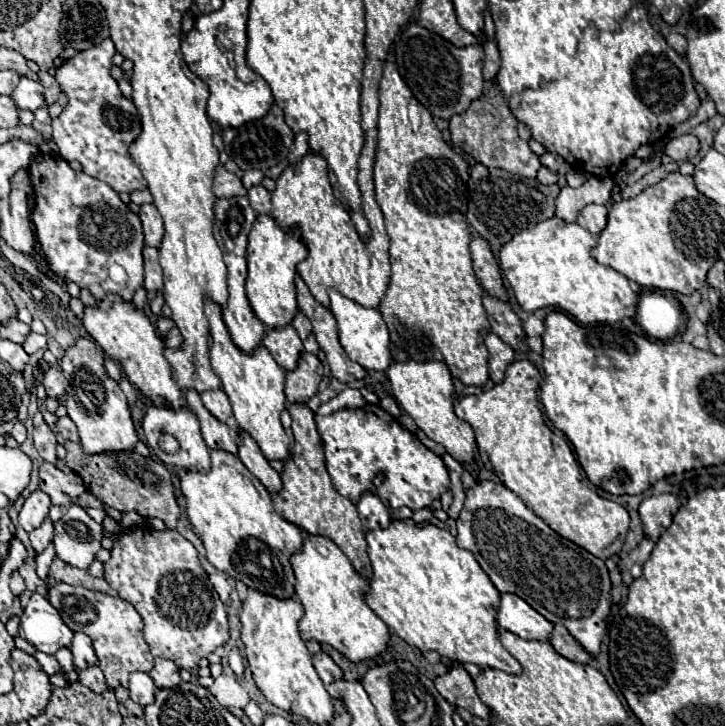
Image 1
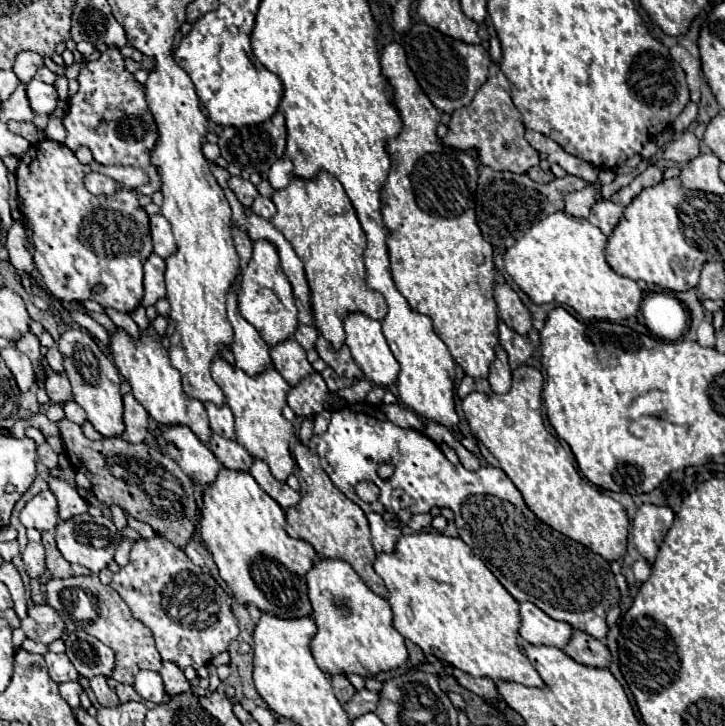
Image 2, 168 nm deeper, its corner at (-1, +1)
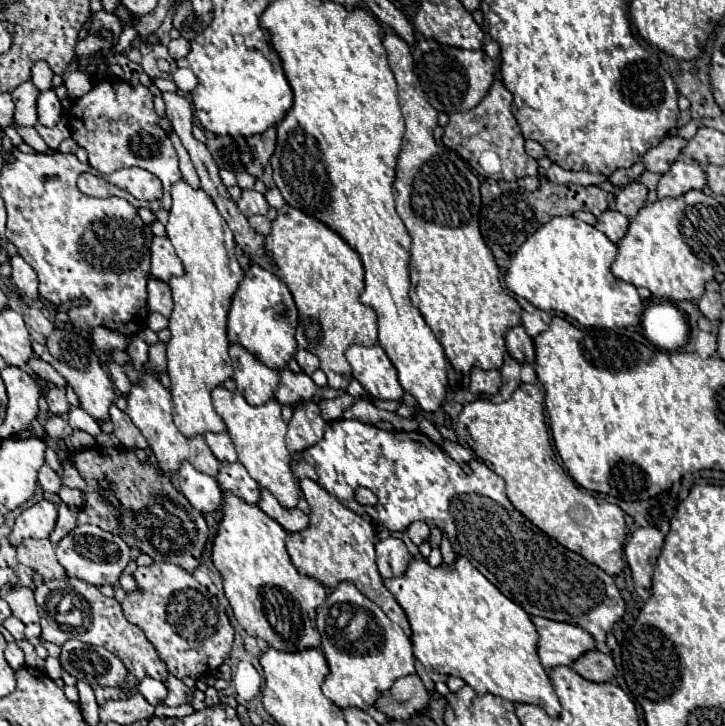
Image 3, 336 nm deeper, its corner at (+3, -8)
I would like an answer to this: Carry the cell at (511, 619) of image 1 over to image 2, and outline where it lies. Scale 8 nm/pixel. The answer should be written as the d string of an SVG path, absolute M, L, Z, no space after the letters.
M520 603L520 615L522 615L520 635L524 641L532 645L552 645L564 649L574 633L572 625L548 617L534 603Z

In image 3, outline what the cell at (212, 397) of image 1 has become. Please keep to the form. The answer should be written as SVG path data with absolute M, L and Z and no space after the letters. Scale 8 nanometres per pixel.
M206 432L204 440L220 462L236 462L236 450L228 432Z

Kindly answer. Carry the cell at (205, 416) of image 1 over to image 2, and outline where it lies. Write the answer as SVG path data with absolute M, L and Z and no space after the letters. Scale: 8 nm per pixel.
M212 435L208 447L226 469L250 471L254 457L238 441L230 441L230 439L224 439L220 435Z

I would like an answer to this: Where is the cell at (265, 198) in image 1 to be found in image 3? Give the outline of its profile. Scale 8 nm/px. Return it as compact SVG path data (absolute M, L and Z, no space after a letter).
M254 214L254 216L250 216L248 218L248 222L250 222L250 226L258 232L258 234L268 234L270 232L270 220L266 218L266 216L260 216L260 214Z

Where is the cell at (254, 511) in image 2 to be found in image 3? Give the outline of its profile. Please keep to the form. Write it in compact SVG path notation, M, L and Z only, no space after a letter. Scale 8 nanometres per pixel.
M224 492L222 500L222 520L218 524L216 538L212 542L212 562L222 574L224 594L234 610L238 624L250 634L264 638L276 650L304 650L304 646L318 646L320 634L316 630L314 618L316 608L324 604L326 588L312 576L300 574L286 552L288 532L268 514L264 514L256 504L248 504L232 492Z

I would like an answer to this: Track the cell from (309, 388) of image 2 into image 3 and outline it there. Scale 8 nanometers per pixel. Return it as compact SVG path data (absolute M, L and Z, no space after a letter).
M302 402L294 408L294 416L288 422L288 436L286 444L292 454L298 454L306 450L308 446L314 446L320 442L324 434L326 422L320 416L320 408L314 402Z

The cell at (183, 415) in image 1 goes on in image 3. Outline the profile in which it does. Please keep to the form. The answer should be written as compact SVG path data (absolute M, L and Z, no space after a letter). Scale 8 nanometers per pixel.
M184 460L180 470L176 472L176 482L178 482L178 490L202 514L214 512L222 502L222 490L216 478L196 470L188 460Z

